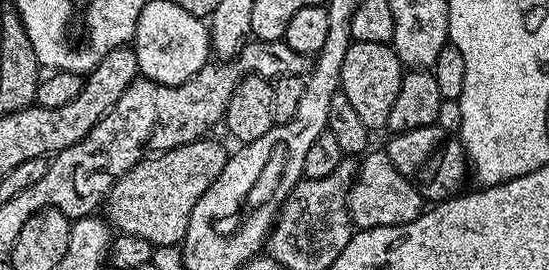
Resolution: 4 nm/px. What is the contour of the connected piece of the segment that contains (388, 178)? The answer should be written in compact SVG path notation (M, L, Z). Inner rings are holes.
M384 151L373 152L366 152L360 158L353 184L349 187L348 210L354 226L362 230L411 223L423 212L421 192L389 162Z

